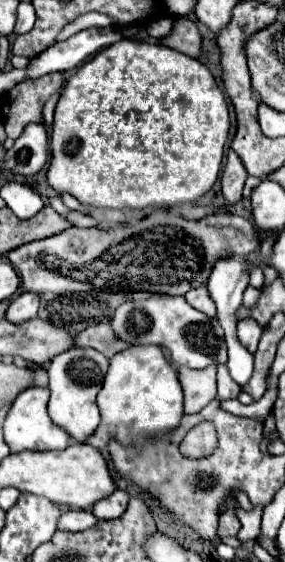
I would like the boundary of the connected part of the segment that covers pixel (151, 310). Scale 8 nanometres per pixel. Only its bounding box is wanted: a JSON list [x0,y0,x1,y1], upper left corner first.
[112,296,226,370]

